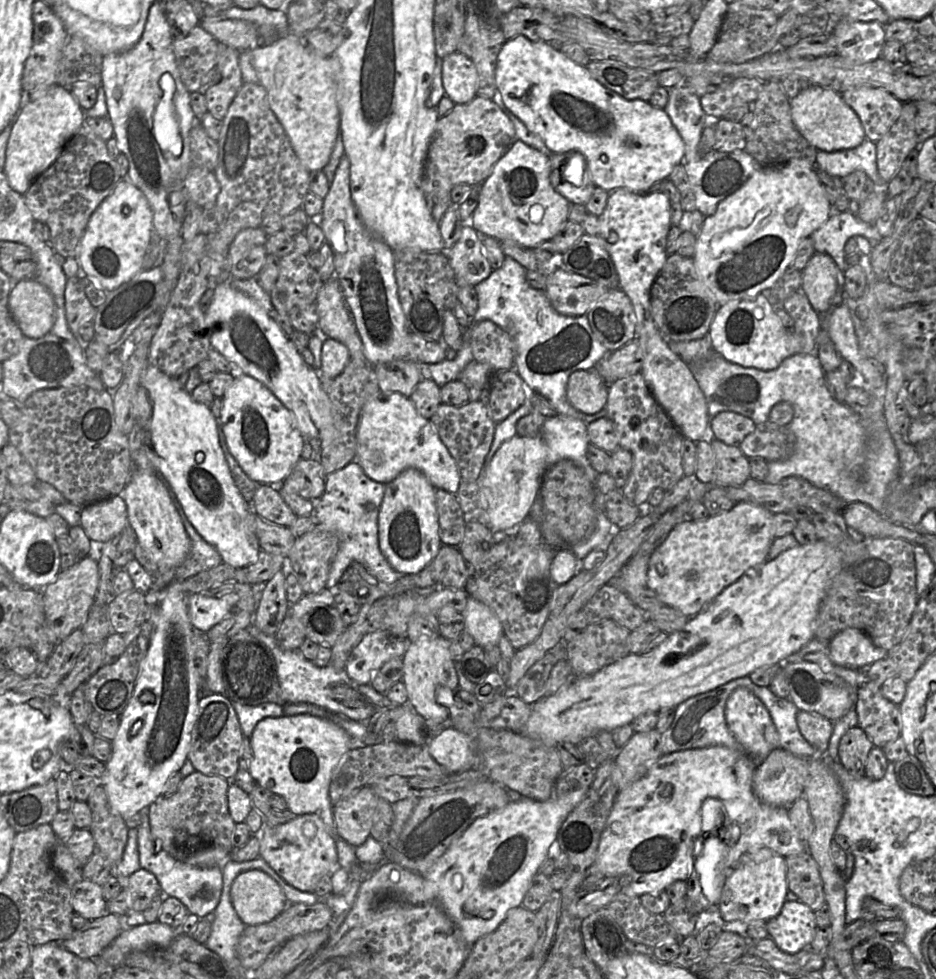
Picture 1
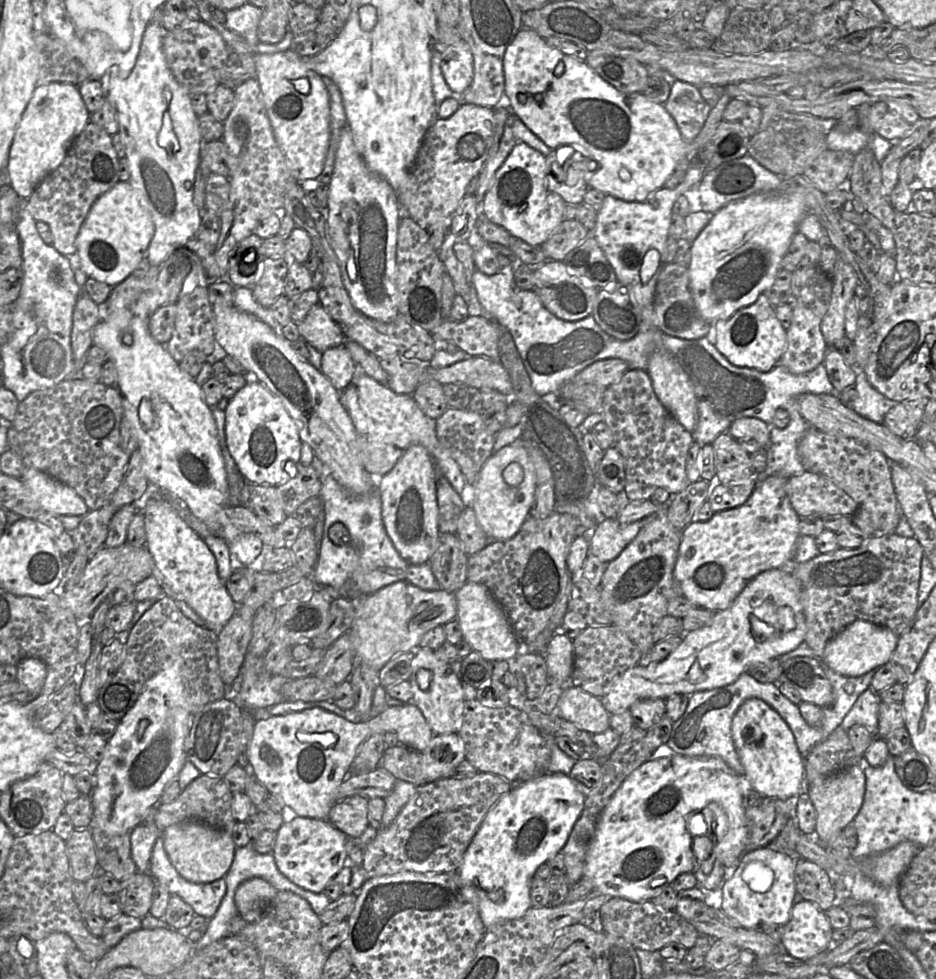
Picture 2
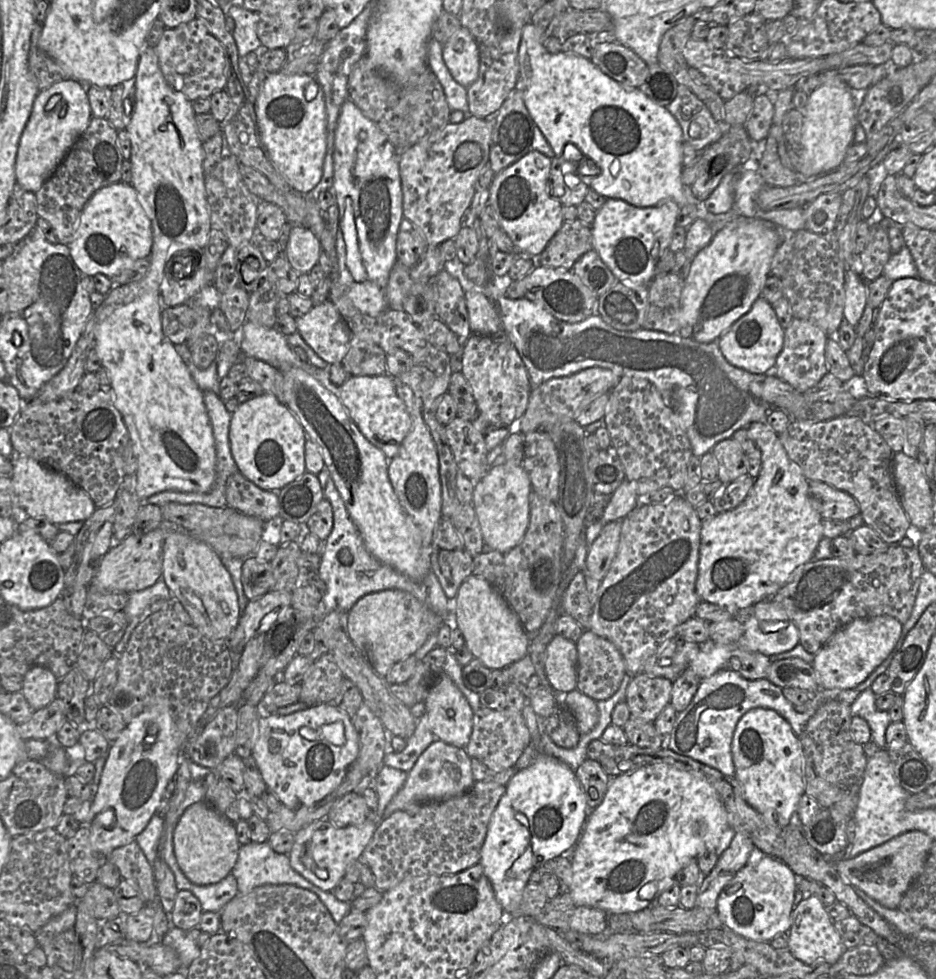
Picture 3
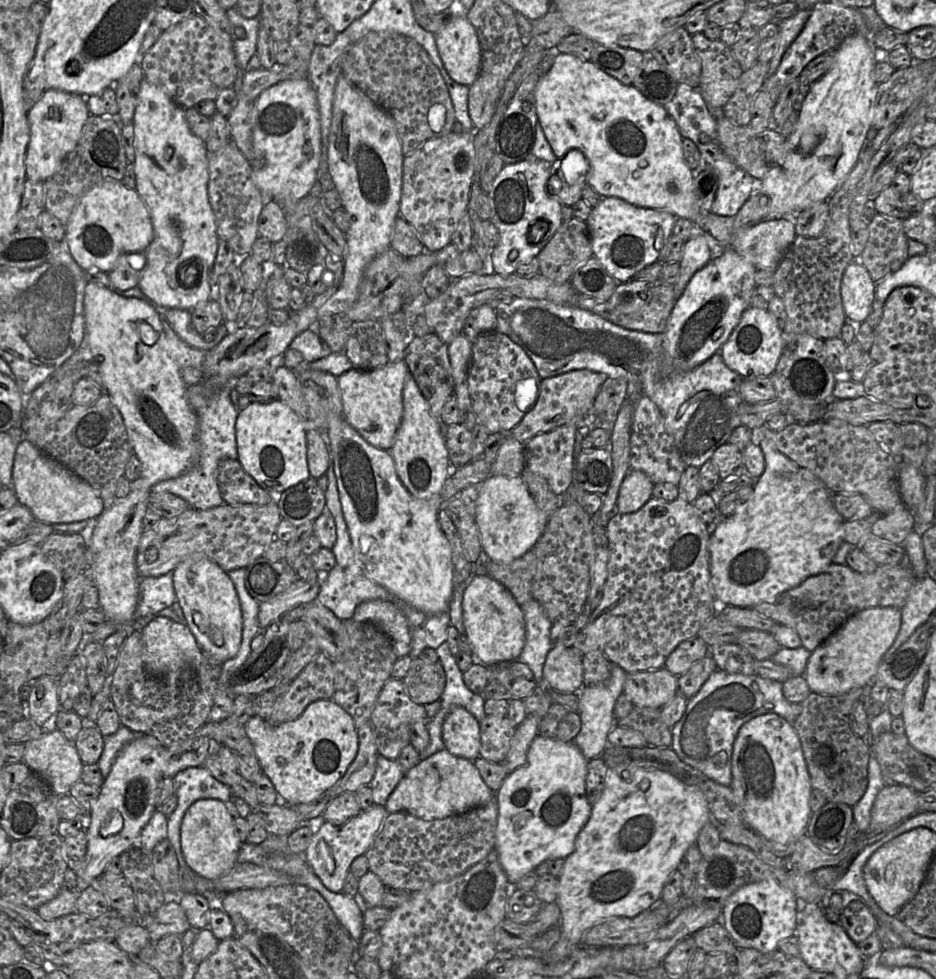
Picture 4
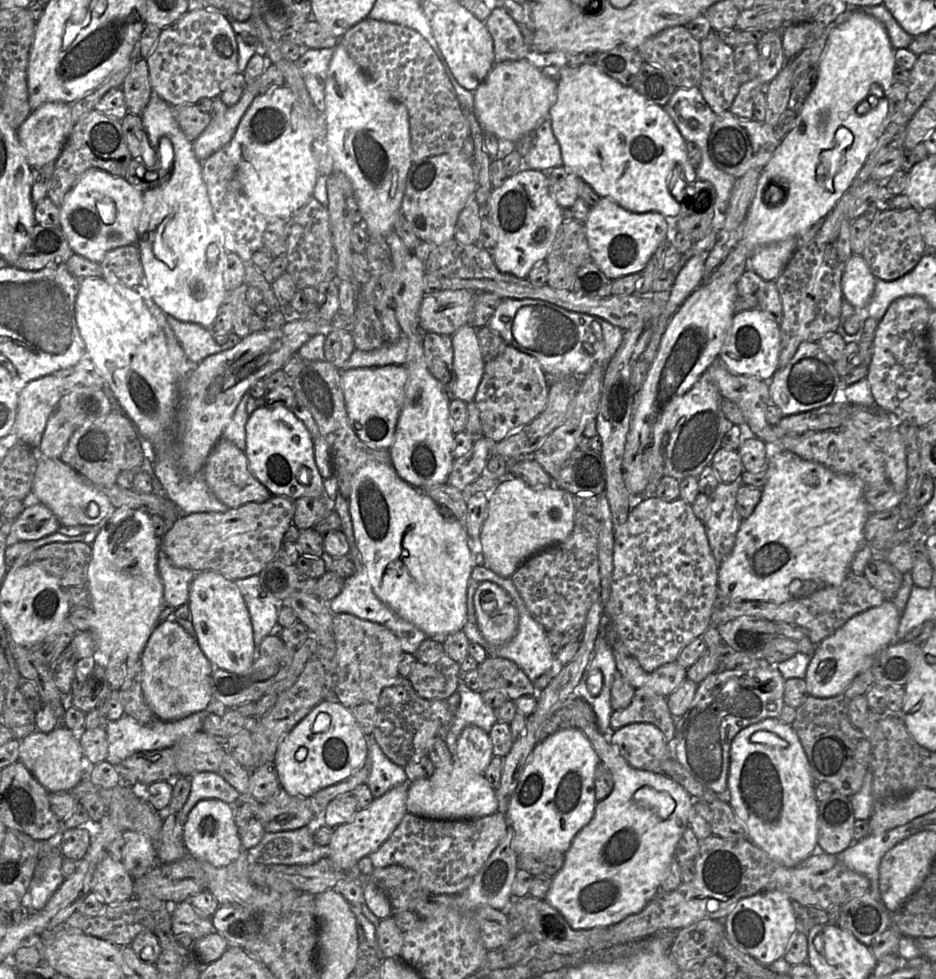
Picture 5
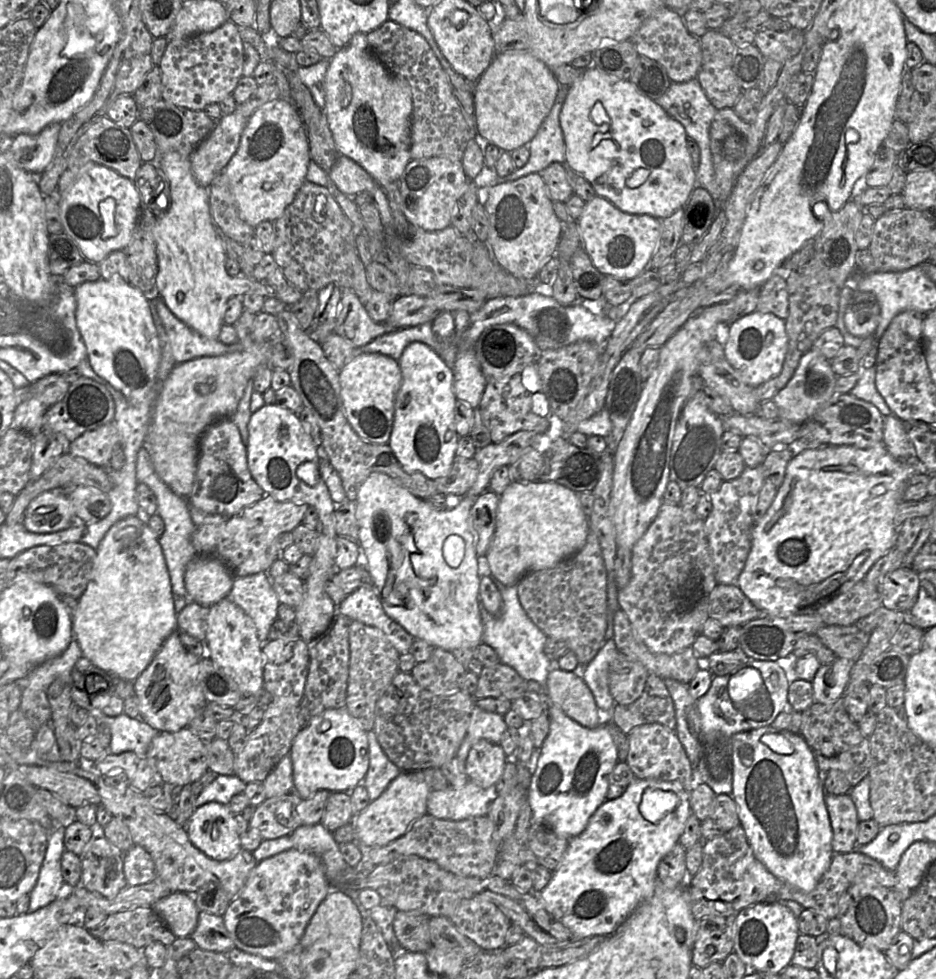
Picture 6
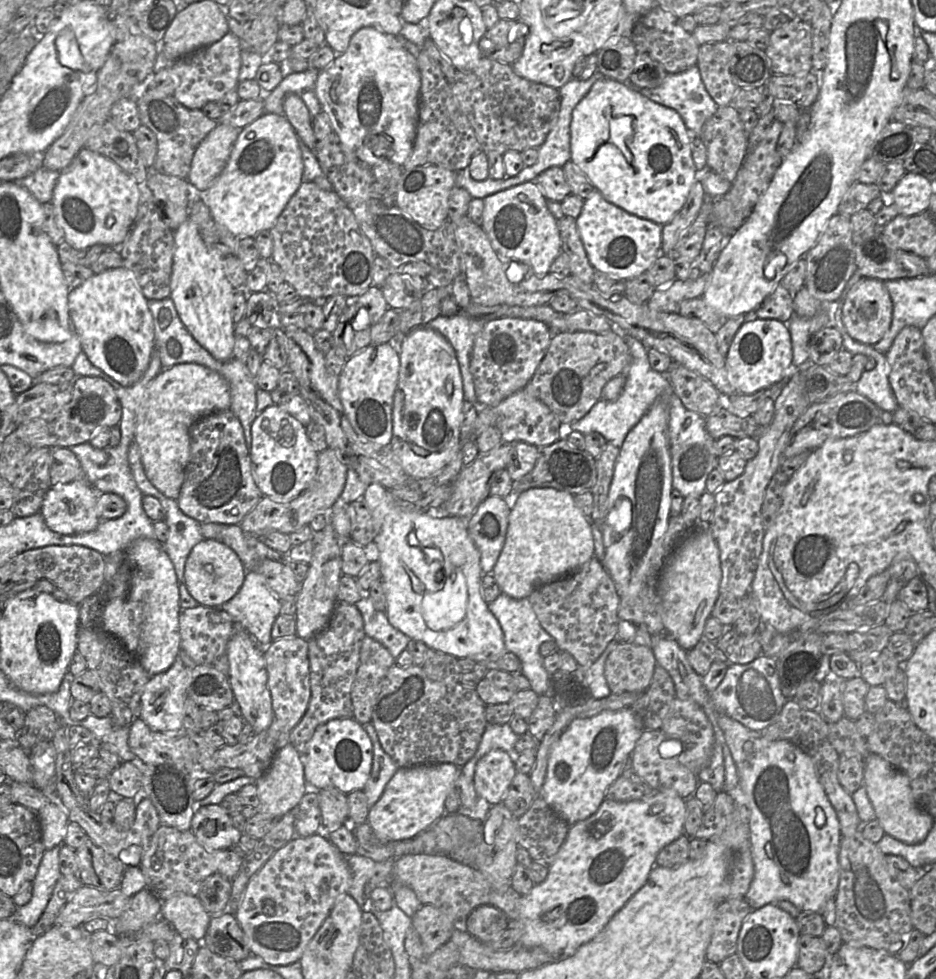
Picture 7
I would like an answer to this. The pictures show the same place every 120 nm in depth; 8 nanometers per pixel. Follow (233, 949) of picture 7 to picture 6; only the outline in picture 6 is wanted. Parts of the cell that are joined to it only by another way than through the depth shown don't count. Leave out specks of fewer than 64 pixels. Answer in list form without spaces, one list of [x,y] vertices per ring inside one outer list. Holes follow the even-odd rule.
[[[202,911],[199,913],[197,926],[190,937],[195,941],[197,947],[203,950],[227,953],[235,947],[225,927],[223,916]]]

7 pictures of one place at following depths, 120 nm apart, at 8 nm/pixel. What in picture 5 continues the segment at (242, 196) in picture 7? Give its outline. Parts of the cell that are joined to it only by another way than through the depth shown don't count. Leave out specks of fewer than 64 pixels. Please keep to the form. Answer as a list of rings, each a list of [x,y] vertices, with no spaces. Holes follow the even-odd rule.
[[[288,86],[258,95],[243,116],[237,131],[224,149],[237,168],[239,180],[254,208],[265,217],[288,220],[312,196],[320,174],[312,151],[313,134],[296,93]]]

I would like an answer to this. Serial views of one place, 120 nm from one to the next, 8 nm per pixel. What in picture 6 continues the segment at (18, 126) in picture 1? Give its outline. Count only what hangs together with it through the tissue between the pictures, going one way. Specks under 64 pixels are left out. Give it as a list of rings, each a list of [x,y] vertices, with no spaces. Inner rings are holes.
[[[58,123],[50,124],[36,135],[15,135],[9,152],[16,165],[35,177],[39,177],[53,158],[60,125]]]

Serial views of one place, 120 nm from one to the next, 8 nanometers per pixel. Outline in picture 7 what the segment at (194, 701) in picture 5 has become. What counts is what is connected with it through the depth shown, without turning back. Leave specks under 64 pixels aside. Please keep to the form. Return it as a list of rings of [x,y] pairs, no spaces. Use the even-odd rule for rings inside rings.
[[[178,656],[168,670],[151,676],[145,685],[140,701],[140,718],[154,731],[166,734],[184,732],[184,701],[188,697],[191,670],[185,667]]]

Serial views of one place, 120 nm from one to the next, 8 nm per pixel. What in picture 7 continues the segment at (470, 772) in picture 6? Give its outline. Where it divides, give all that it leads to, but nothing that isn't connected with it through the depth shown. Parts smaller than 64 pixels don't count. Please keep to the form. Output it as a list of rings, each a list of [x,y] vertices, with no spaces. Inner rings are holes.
[[[494,749],[477,762],[473,783],[478,797],[486,799],[490,805],[502,803],[517,773],[514,760],[506,751]]]

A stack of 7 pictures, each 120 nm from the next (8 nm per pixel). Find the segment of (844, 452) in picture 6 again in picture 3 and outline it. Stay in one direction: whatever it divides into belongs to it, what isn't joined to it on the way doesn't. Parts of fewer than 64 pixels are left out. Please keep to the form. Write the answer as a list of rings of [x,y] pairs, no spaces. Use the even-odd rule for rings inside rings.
[[[753,422],[745,429],[761,451],[762,469],[743,502],[733,509],[702,520],[696,581],[696,592],[701,600],[716,604],[732,614],[771,599],[788,582],[798,566],[812,560],[823,537],[822,517],[812,505],[809,480],[798,465],[789,459],[779,434],[767,422]]]

